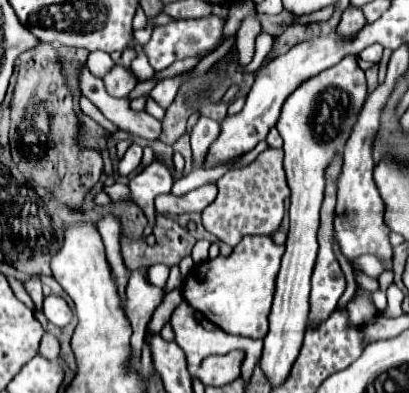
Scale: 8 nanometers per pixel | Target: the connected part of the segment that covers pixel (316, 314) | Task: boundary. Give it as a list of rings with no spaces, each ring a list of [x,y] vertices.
[[[335,157],[333,163],[327,169],[327,189],[325,189],[325,201],[321,207],[321,227],[319,227],[319,255],[317,255],[317,263],[313,269],[313,277],[311,277],[311,313],[309,313],[309,321],[311,323],[319,323],[323,319],[327,319],[333,309],[337,307],[337,301],[341,299],[341,295],[345,293],[347,281],[345,275],[335,259],[333,247],[331,247],[331,237],[333,237],[333,217],[335,217],[335,179],[341,173],[341,159]]]

